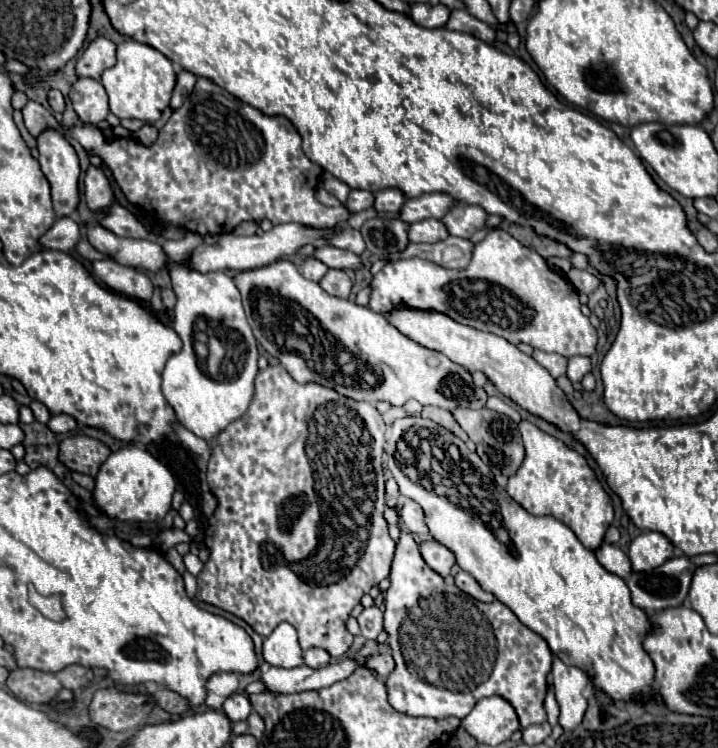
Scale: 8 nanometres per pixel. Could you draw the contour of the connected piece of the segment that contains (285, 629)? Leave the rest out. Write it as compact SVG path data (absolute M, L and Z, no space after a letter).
M281 622L269 638L263 642L263 658L271 666L281 666L281 668L297 668L303 664L303 650L297 640L297 630Z

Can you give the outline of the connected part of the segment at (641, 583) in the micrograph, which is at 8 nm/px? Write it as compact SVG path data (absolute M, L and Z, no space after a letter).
M675 556L651 572L631 572L625 582L631 590L631 602L645 610L665 610L687 602L687 590L695 564L687 556Z

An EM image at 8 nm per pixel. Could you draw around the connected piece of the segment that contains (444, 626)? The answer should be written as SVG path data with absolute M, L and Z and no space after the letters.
M403 528L401 538L397 540L389 580L391 586L385 592L385 630L389 632L387 644L397 666L395 672L387 676L385 684L389 690L389 702L395 706L395 710L411 716L465 718L481 698L501 696L515 708L521 728L547 720L543 702L547 694L547 674L551 672L553 652L539 634L523 626L519 618L499 600L485 604L469 594L463 594L457 586L447 586L443 578L425 564L419 544L413 540L411 532Z

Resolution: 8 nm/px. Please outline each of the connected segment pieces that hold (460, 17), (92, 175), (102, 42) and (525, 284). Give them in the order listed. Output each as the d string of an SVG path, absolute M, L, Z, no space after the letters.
M453 10L451 18L447 22L447 28L471 34L471 36L483 40L485 44L495 44L495 40L497 40L495 30L491 26L487 26L485 22L479 22L477 18L473 18L471 14L467 14L467 10Z
M97 166L87 168L87 174L85 174L85 198L87 198L87 206L93 212L105 210L115 200L105 172L101 168L97 168Z
M95 38L89 42L81 58L77 60L77 74L101 80L101 74L115 64L115 44L107 38Z
M501 228L493 230L485 240L475 246L471 264L465 270L447 270L423 258L401 258L389 262L379 274L375 274L371 288L373 292L369 306L379 314L389 314L391 308L399 302L421 310L431 308L455 318L457 322L475 326L477 330L499 334L511 344L531 344L537 350L557 352L565 358L591 356L597 346L597 330L589 324L589 318L583 316L577 290L567 280L567 276L559 270L549 268L545 258L541 258L535 250L523 246Z

